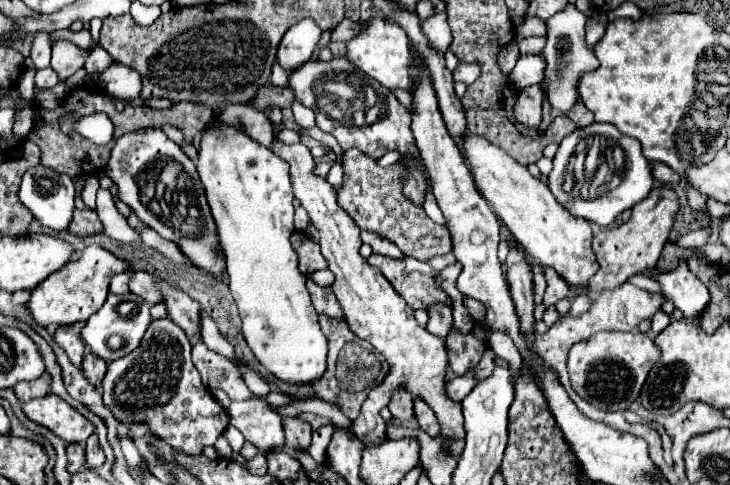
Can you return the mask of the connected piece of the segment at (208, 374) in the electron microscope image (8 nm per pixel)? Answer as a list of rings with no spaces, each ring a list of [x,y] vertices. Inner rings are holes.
[[[202,340],[196,342],[192,348],[192,362],[210,390],[224,390],[232,402],[244,401],[252,396],[228,358],[208,350]]]

